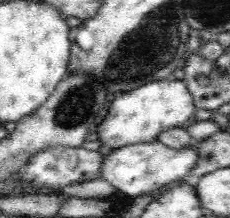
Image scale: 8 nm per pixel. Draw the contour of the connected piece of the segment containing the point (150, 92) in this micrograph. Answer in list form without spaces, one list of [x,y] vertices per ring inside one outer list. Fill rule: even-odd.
[[[169,76],[166,79],[152,79],[135,87],[134,90],[116,94],[111,102],[109,113],[98,125],[100,144],[110,148],[156,141],[162,130],[172,127],[185,127],[188,118],[196,113],[193,95],[185,81]]]

